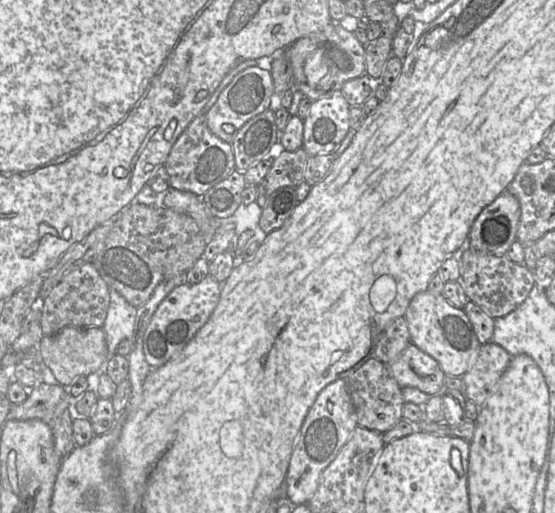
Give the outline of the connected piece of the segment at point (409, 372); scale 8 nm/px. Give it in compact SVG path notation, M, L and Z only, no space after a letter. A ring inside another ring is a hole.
M413 343L387 366L401 388L416 387L430 396L444 389L445 373L440 364Z

